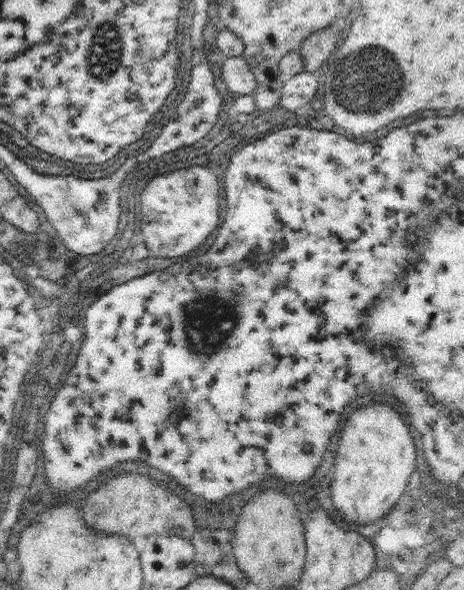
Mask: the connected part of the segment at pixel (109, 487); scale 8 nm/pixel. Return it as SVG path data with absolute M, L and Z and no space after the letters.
M119 474L107 480L107 484L101 484L85 498L81 510L87 528L103 532L105 536L123 536L131 542L137 538L147 540L149 536L179 536L191 540L195 534L189 506L141 474Z

